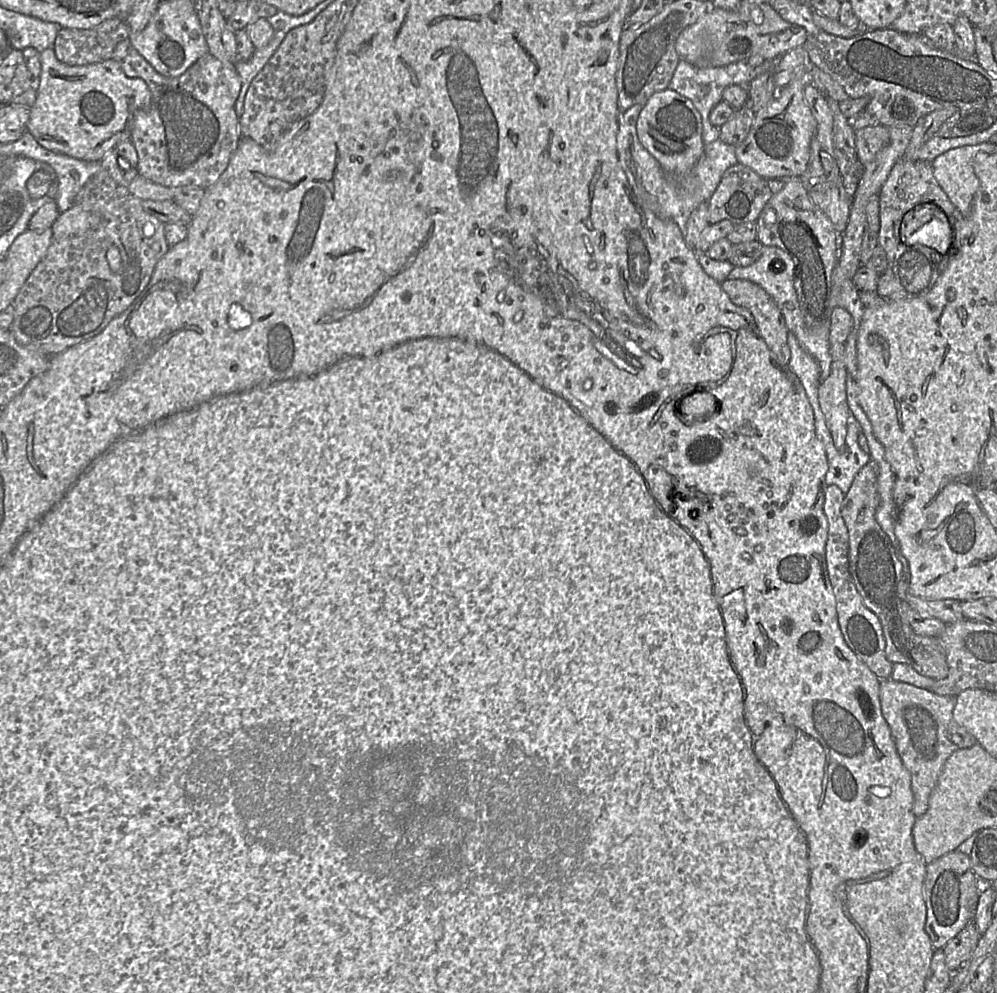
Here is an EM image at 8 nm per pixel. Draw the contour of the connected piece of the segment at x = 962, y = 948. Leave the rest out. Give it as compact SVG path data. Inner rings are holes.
M974 921L969 922L943 949L945 963L951 973L957 972L974 952L980 934Z

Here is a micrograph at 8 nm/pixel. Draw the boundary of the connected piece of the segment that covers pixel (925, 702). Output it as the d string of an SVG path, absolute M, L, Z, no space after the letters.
M887 679L880 682L879 698L897 752L911 774L912 811L919 817L928 808L930 794L947 758L957 750L971 747L977 740L953 718L956 696L942 696L926 688Z

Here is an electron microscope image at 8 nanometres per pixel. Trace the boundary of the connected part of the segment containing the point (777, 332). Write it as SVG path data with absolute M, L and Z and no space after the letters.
M725 280L721 283L721 287L734 304L750 311L758 333L773 358L776 358L777 348L782 348L784 361L789 361L791 357L788 344L789 330L778 305L771 296L762 287L748 280Z

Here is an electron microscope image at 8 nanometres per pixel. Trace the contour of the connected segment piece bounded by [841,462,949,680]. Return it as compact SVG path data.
M873 462L867 463L856 475L855 479L853 480L853 483L848 490L848 492L845 494L843 504L842 504L842 509L841 509L841 514L842 518L844 520L845 526L848 531L848 537L849 537L849 570L852 576L852 579L854 581L854 584L857 588L857 591L859 595L861 596L865 606L870 609L879 619L880 624L883 629L883 634L885 638L885 651L886 651L886 656L889 659L890 662L893 664L908 664L910 665L914 670L916 670L919 674L935 679L935 680L940 680L945 678L948 675L948 664L947 664L947 658L946 658L946 652L945 649L942 645L942 642L938 637L930 637L930 636L924 636L916 633L914 629L912 628L912 622L913 619L921 619L918 612L915 611L915 609L911 608L911 606L907 602L907 597L908 596L913 596L909 592L909 580L910 580L910 572L909 572L909 565L906 560L906 558L903 556L900 550L900 546L897 540L897 537L895 535L894 531L894 525L893 524L888 524L888 526L880 526L878 523L877 519L877 507L879 504L879 490L878 490L878 473L877 473L877 468Z

